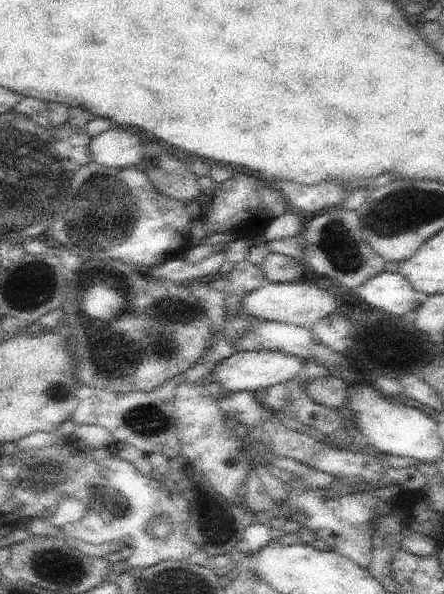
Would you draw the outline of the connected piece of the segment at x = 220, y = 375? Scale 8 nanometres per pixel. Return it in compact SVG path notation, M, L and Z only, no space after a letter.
M269 350L235 352L230 358L219 363L209 364L209 366L215 380L219 380L223 384L223 388L227 388L231 392L255 392L280 383L285 384L293 378L304 376L308 368L303 358Z

